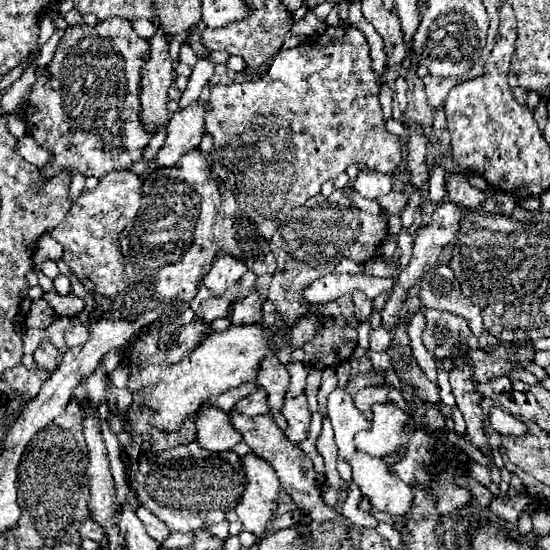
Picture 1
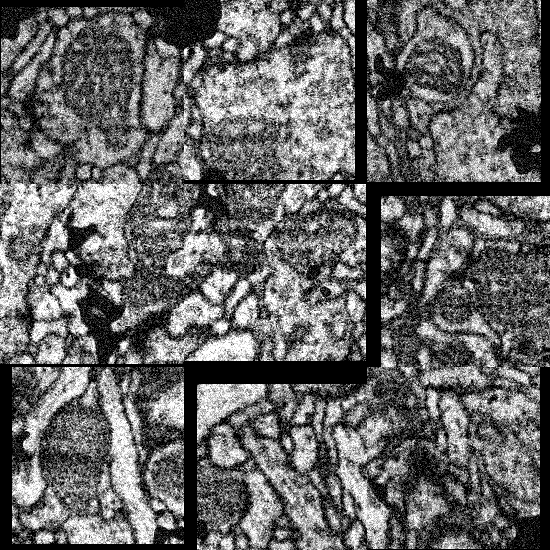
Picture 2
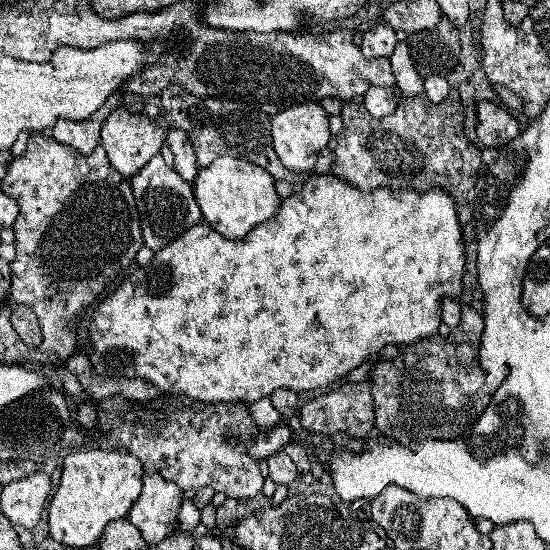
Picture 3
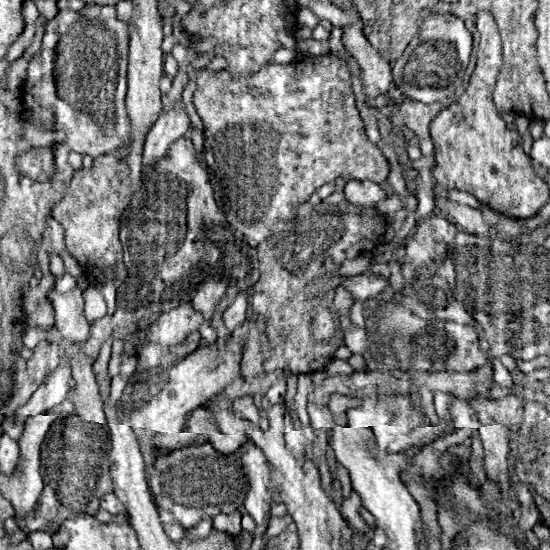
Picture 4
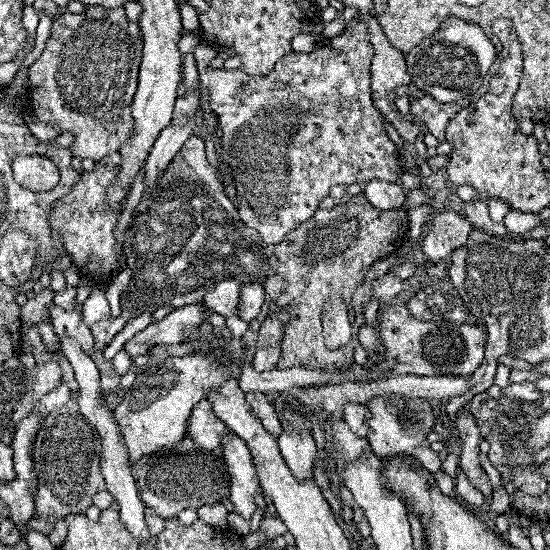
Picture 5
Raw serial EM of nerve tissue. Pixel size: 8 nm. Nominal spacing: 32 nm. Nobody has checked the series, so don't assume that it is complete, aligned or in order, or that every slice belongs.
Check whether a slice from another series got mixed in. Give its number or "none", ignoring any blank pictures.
3

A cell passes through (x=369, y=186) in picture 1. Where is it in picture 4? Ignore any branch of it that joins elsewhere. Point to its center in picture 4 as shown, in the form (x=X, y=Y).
(x=364, y=195)

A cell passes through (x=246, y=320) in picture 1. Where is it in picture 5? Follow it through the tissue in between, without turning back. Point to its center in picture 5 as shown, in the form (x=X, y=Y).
(x=252, y=298)

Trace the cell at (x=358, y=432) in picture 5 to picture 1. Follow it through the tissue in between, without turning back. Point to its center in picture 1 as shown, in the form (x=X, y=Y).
(x=366, y=398)

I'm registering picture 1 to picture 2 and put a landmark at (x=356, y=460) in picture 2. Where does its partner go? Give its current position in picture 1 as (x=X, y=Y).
(x=353, y=429)

